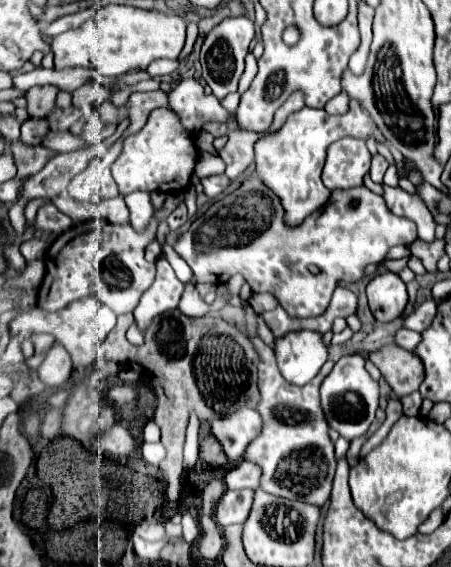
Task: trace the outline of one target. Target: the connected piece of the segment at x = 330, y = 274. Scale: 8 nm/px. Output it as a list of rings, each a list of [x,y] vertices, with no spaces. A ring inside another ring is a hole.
[[[248,178],[248,180],[242,182],[242,186],[240,186],[236,192],[232,192],[232,194],[224,196],[222,200],[214,202],[202,216],[198,216],[198,218],[190,224],[190,228],[178,236],[178,240],[176,240],[176,244],[174,244],[174,250],[176,250],[176,252],[180,254],[180,258],[184,258],[186,264],[192,268],[192,282],[190,282],[190,284],[198,284],[198,282],[224,284],[224,282],[230,278],[230,274],[238,274],[238,272],[240,272],[240,274],[246,278],[246,282],[250,284],[250,288],[252,288],[254,292],[272,292],[272,294],[276,294],[276,298],[280,300],[282,308],[284,308],[292,318],[316,318],[316,316],[320,316],[320,314],[328,308],[330,296],[332,296],[332,292],[334,292],[338,280],[344,280],[344,282],[356,282],[356,280],[360,280],[360,278],[364,276],[364,268],[366,268],[368,264],[378,264],[378,262],[382,262],[382,260],[386,258],[386,254],[388,254],[390,248],[400,246],[400,244],[402,244],[402,246],[410,246],[414,240],[416,240],[416,224],[414,224],[412,220],[394,216],[394,214],[388,210],[388,206],[384,204],[384,200],[380,200],[380,196],[374,194],[374,192],[370,192],[366,186],[358,186],[358,188],[350,188],[350,190],[334,190],[332,196],[330,196],[330,200],[328,200],[328,204],[326,204],[324,208],[320,208],[320,212],[316,210],[316,212],[310,214],[300,226],[288,228],[288,226],[284,224],[284,212],[282,212],[282,206],[280,206],[278,198],[276,198],[258,178]],[[310,264],[316,264],[316,266],[322,270],[322,274],[316,276],[316,274],[306,272]]]

